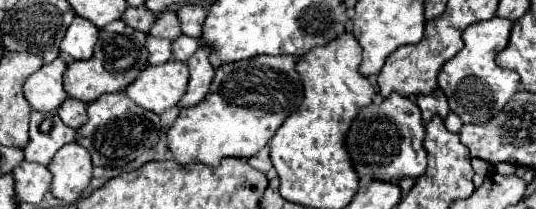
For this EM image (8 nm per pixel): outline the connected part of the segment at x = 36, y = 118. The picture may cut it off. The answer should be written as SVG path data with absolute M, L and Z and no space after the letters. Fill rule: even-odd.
M32 111L30 113L30 143L24 147L24 159L40 165L48 165L56 151L66 145L76 141L76 131L66 127L58 113L40 113ZM44 119L52 119L52 129L48 133L40 131L40 123Z

